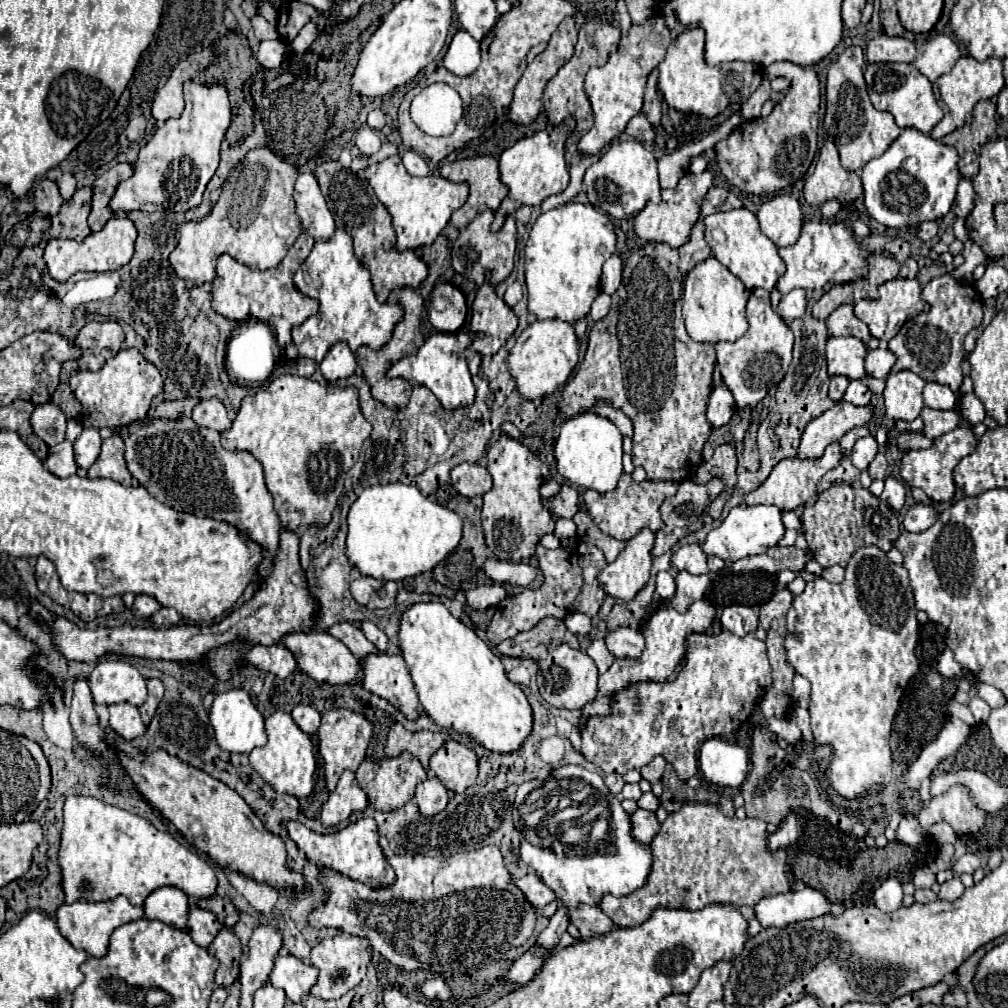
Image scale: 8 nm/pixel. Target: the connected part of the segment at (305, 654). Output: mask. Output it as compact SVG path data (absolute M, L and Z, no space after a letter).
M292 632L282 638L282 644L290 648L298 660L302 672L312 676L318 682L326 682L330 686L344 686L344 684L358 684L362 680L362 664L360 660L332 634L328 632Z

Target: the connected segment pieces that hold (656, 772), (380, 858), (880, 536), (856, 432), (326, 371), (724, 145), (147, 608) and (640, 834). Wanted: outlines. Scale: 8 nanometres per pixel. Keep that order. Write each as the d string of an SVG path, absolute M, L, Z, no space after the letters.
M656 756L656 758L654 758L650 764L646 764L640 772L642 772L642 778L644 778L644 780L648 780L650 784L654 784L654 782L658 782L658 780L662 778L664 768L666 768L666 760L664 760L662 756Z
M362 818L334 834L316 834L300 822L288 822L286 828L288 828L290 838L306 854L306 858L318 866L336 870L344 876L350 876L352 880L358 880L358 882L370 886L370 888L390 886L396 878L392 866L388 864L388 860L380 848L380 842L378 842L380 834L378 834L378 824L374 818Z
M838 482L828 490L820 492L814 506L806 508L802 514L804 536L808 540L808 550L822 564L822 568L840 564L846 568L848 560L862 546L878 546L882 552L888 552L896 538L900 536L900 522L896 514L870 494L866 488L854 488L850 484Z
M862 426L862 428L852 428L850 432L846 432L846 434L838 440L838 444L840 444L840 452L842 452L842 458L850 456L850 450L852 450L854 442L856 442L858 438L862 438L862 436L868 436L868 434L870 434L870 432L868 432L866 426Z
M340 342L340 344L332 346L328 350L328 354L324 356L324 360L320 362L320 370L328 382L352 376L356 370L356 358L354 358L352 350L348 348L348 344Z
M776 62L764 68L766 78L784 76L790 80L788 94L774 106L766 118L742 122L736 132L716 142L716 158L720 172L730 184L754 196L770 196L800 180L816 154L816 130L820 110L820 82L812 68L792 62Z
M140 594L140 596L136 596L136 600L134 600L134 610L142 616L142 618L148 618L148 616L152 616L156 610L160 608L160 604L152 598L152 596L146 596L146 594Z
M638 808L632 814L632 834L640 844L650 844L658 834L658 830L660 830L660 822L656 818L656 812Z

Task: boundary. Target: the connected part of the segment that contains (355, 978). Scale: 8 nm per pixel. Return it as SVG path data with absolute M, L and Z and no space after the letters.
M338 934L334 938L324 938L318 946L312 948L310 962L320 970L318 982L312 986L310 994L322 1000L338 1000L342 998L348 990L360 984L360 980L366 976L366 966L368 966L368 956L366 956L368 940L352 934Z

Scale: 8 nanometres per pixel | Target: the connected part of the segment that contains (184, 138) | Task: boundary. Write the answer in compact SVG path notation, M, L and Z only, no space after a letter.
M190 80L184 84L184 100L186 100L186 108L182 116L166 120L166 124L154 132L150 142L140 148L138 160L134 164L134 176L120 182L120 186L116 188L116 194L110 200L110 210L114 214L132 212L132 210L146 212L146 206L166 208L172 212L188 212L202 202L202 192L218 168L220 144L230 126L230 102L228 102L228 92L222 84L204 86L198 80Z

